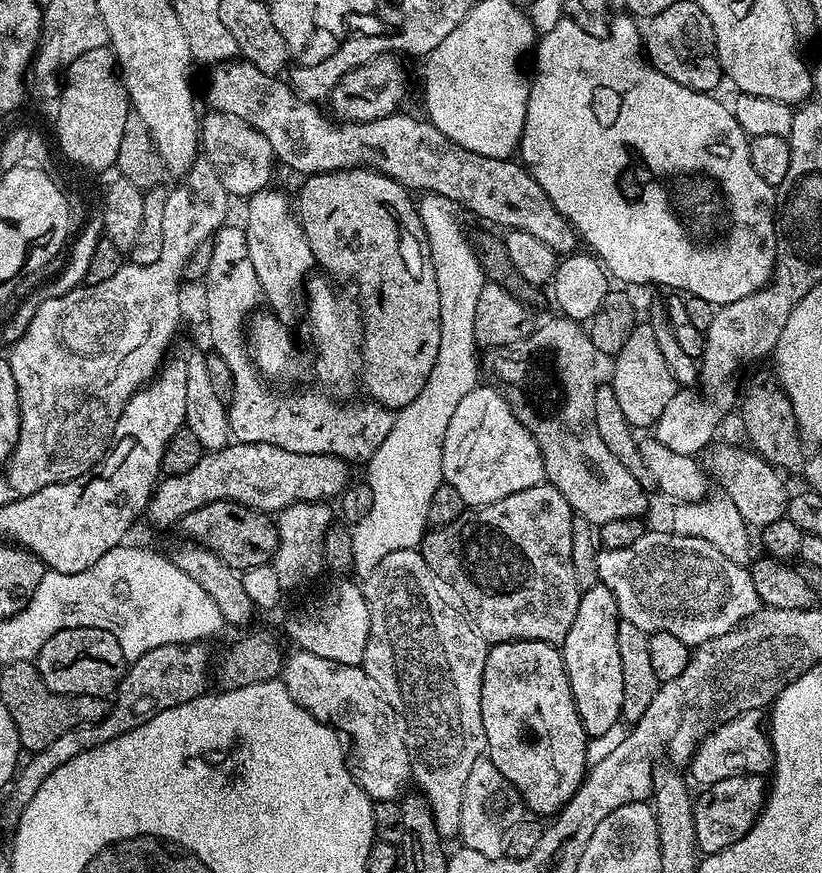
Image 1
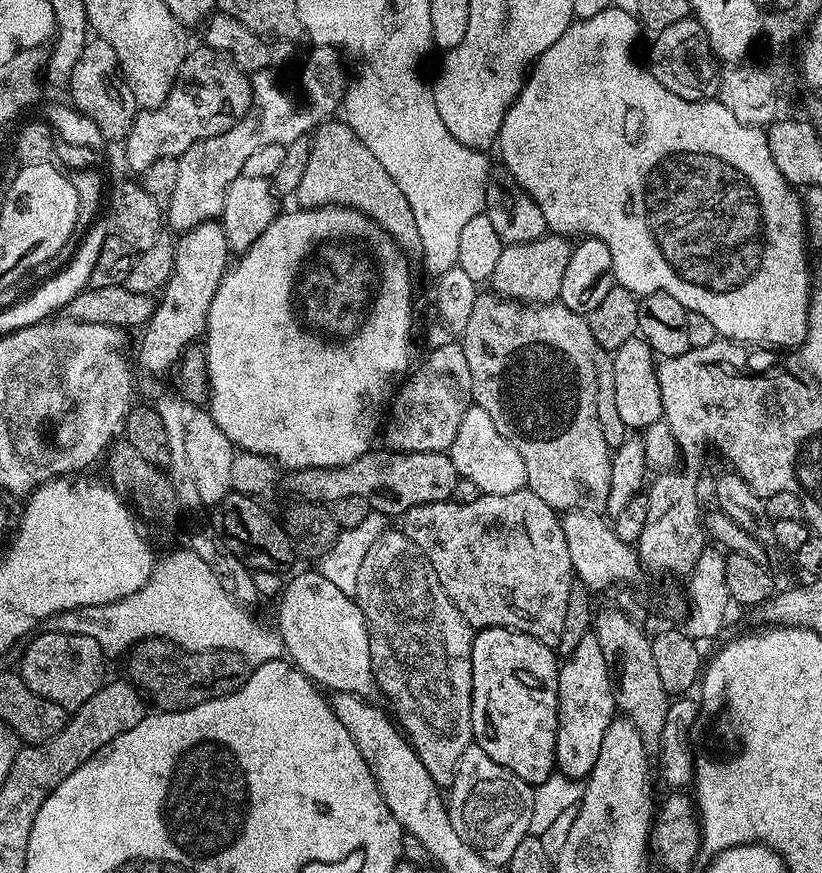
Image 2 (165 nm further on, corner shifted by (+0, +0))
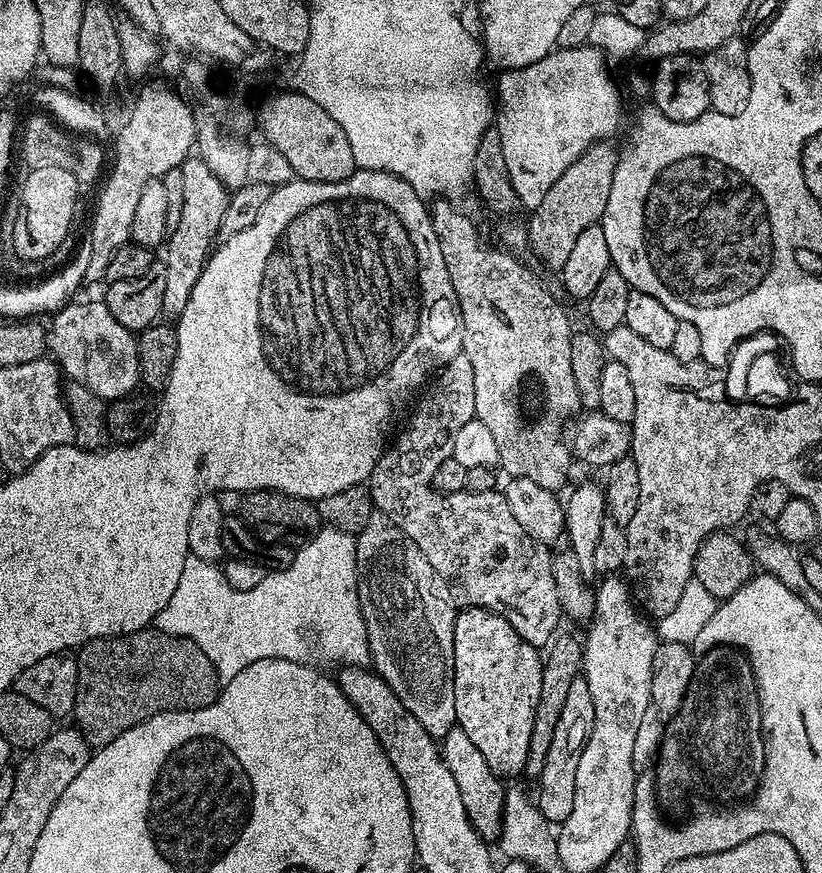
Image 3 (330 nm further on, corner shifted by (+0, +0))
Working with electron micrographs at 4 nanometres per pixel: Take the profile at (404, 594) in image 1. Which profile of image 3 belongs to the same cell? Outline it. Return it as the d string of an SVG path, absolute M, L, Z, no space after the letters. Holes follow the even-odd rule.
M373 511L370 522L356 538L356 589L360 603L360 618L364 622L363 635L368 640L368 654L371 667L398 694L402 706L422 722L422 726L433 738L444 737L457 727L454 710L454 622L458 611L452 605L454 593L448 584L426 562L426 554L402 534L390 518Z

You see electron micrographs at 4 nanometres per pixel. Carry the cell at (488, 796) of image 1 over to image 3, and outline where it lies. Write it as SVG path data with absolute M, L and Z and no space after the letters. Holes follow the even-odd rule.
M458 726L442 737L439 750L450 774L454 774L454 782L458 782L458 790L462 790L462 806L466 806L466 814L474 830L484 837L485 841L495 841L505 827L503 826L504 788L500 785L503 784L501 777L490 770L486 758L482 758L482 754L478 751L478 746L474 746L474 742L470 742L469 736L466 735L466 730Z

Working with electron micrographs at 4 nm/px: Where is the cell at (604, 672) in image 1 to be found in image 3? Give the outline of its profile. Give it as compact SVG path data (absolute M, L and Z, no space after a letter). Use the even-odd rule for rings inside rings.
M578 675L570 685L566 706L562 706L562 718L558 718L558 726L554 726L554 742L550 742L546 762L538 777L540 789L537 790L536 796L534 795L536 807L553 825L559 826L566 818L570 818L570 810L574 806L574 781L578 775L578 758L586 746L593 726L594 698L591 697L590 686L585 682L583 675Z

